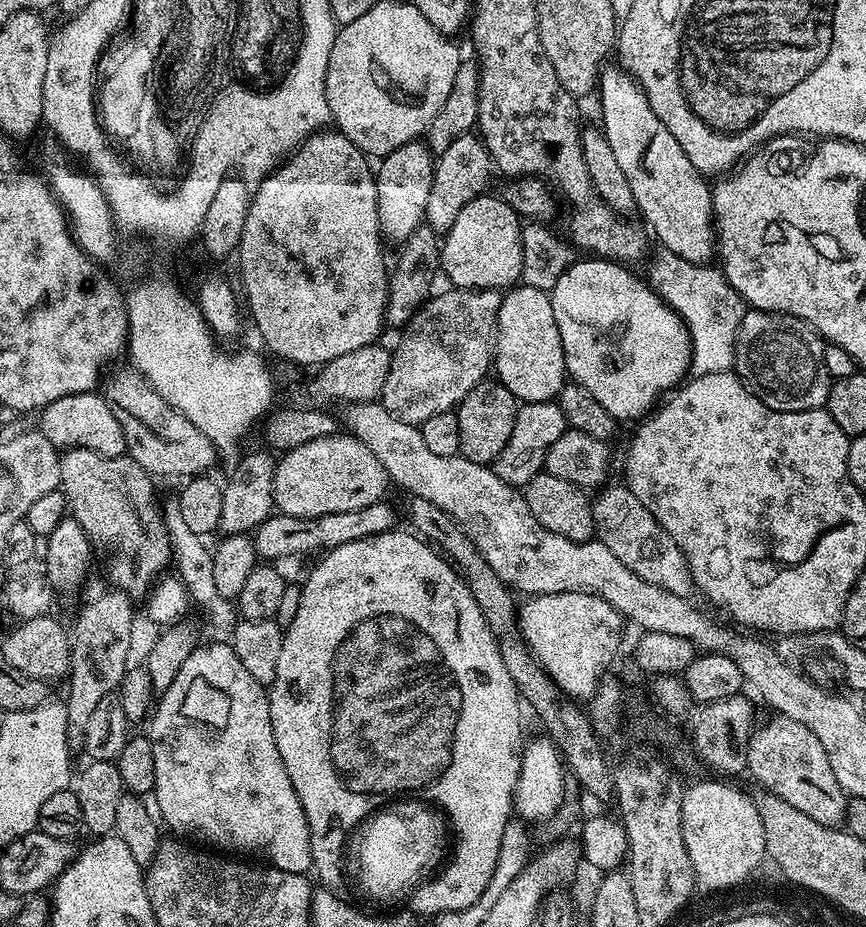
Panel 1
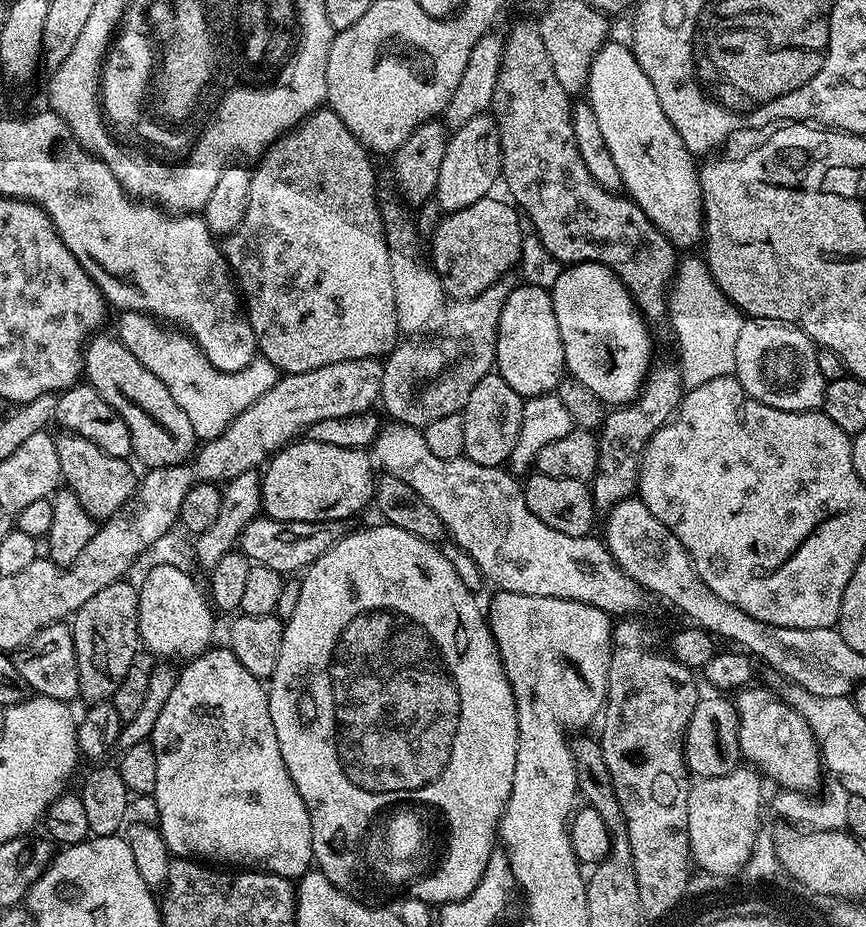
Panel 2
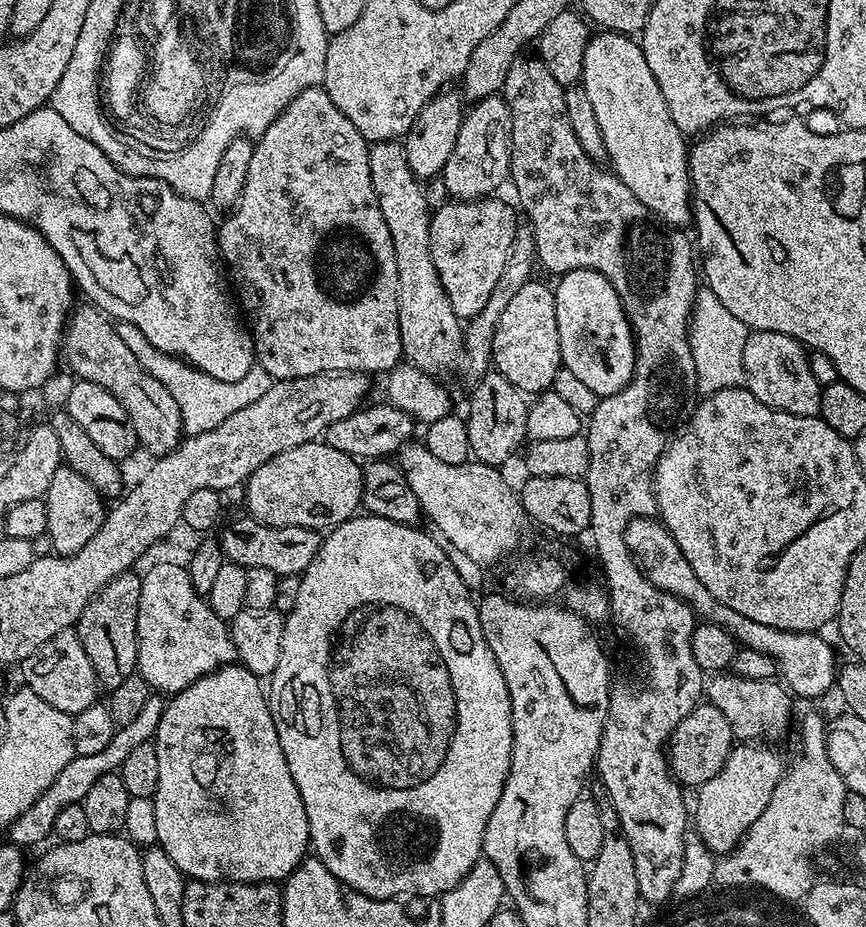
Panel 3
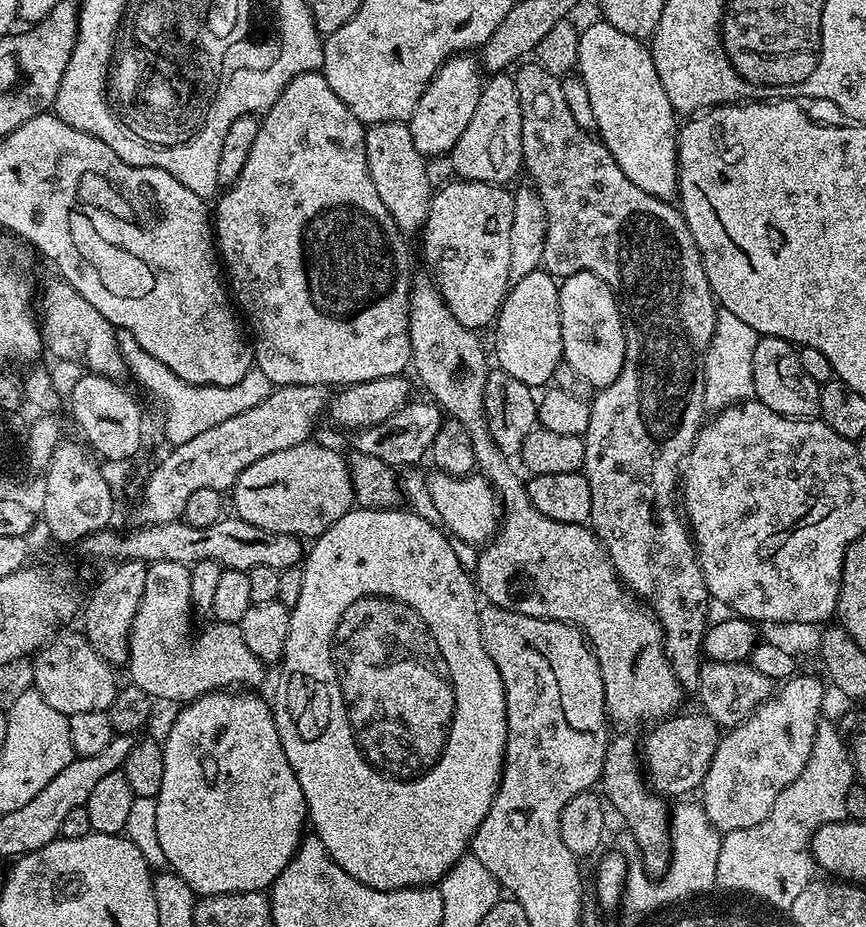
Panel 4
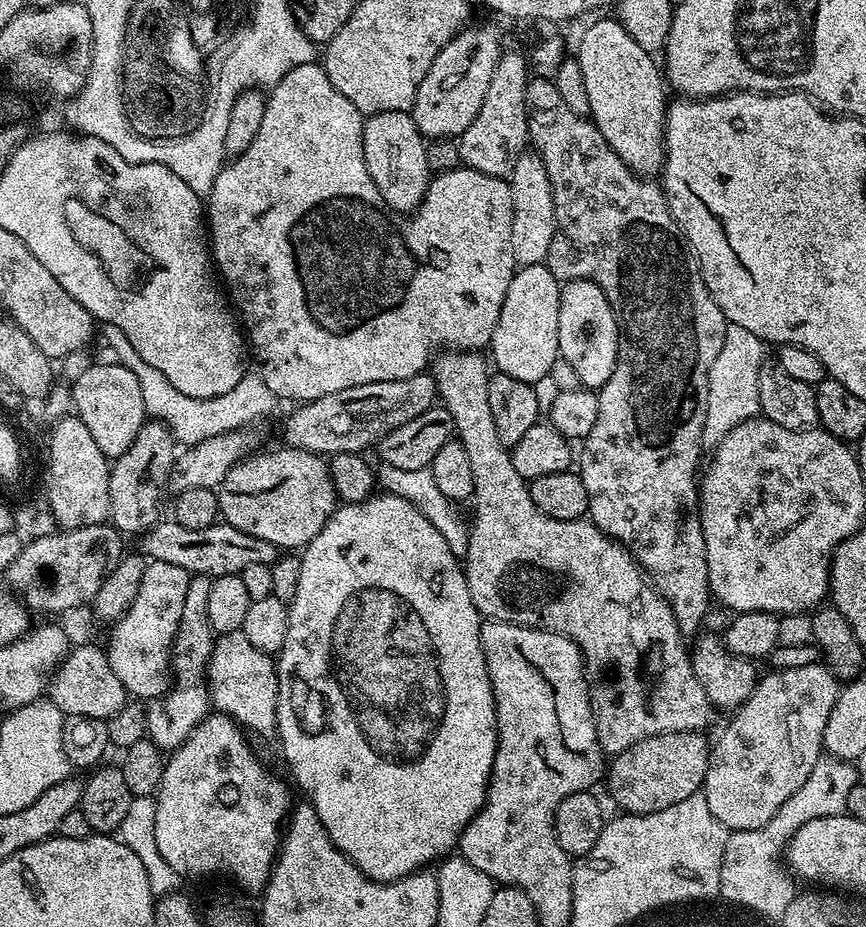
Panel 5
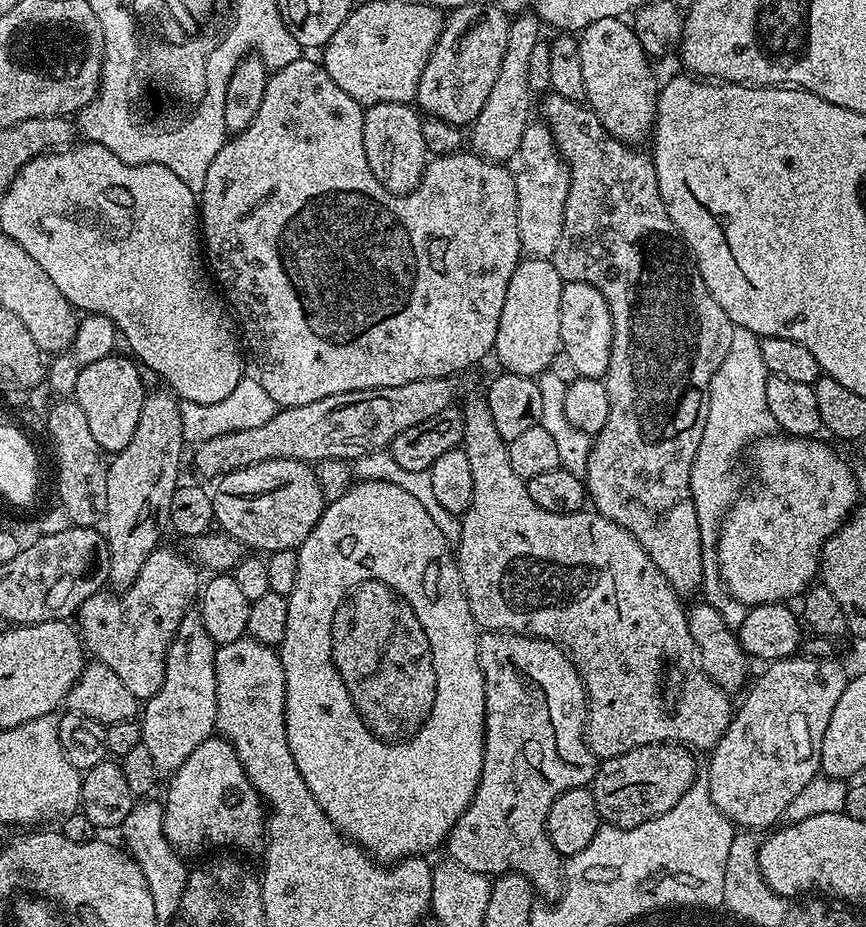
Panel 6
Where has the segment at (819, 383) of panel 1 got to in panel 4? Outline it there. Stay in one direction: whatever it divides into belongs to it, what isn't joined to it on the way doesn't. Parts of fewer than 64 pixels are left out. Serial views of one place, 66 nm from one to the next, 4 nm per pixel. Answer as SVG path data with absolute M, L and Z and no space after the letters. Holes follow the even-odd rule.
M765 336L754 346L754 396L770 410L796 420L810 420L820 415L820 385L802 370L797 345L782 338Z

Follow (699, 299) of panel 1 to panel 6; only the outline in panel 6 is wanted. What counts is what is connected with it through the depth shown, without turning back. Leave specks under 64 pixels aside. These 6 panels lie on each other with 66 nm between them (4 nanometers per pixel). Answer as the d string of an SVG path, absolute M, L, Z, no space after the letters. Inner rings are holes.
M734 327L734 338L730 342L730 354L718 366L714 378L710 382L710 402L708 403L708 413L706 414L706 430L702 430L702 442L698 446L698 454L694 458L694 466L690 474L690 490L694 498L694 506L698 514L698 526L700 527L700 541L704 547L704 582L702 585L702 596L707 604L714 606L718 614L722 614L722 622L730 626L733 630L738 630L746 618L748 608L745 605L733 600L724 581L720 579L720 573L716 567L716 539L720 533L720 522L724 519L725 512L732 505L733 500L738 495L736 488L736 476L732 471L736 468L736 455L740 451L747 449L764 436L773 435L776 423L768 409L766 402L766 386L770 379L770 373L766 362L762 362L762 352L760 350L761 337L756 336L750 330Z

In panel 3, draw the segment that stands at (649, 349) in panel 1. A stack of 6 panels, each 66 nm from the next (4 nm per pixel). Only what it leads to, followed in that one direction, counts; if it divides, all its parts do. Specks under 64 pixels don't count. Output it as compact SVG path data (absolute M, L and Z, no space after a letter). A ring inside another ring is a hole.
M589 268L565 272L554 284L560 363L594 390L597 398L618 394L632 380L636 365L636 342L614 286Z

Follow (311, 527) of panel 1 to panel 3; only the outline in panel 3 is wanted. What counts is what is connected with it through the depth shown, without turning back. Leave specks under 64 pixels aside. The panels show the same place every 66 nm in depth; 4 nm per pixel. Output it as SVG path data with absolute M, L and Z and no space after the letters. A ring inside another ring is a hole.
M251 518L236 520L221 536L218 536L220 549L224 552L225 561L240 564L250 569L254 566L266 566L266 570L274 570L276 576L300 576L314 562L314 558L320 549L321 533L315 528L306 526L266 526L262 522Z

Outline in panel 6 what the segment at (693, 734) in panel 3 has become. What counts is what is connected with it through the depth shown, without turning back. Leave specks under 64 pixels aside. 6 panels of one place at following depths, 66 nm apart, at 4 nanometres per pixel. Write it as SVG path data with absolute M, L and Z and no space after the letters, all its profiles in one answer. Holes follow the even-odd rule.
M644 744L621 756L603 761L592 779L594 802L600 807L600 819L615 828L633 828L666 814L698 779L696 760L687 747L675 744Z

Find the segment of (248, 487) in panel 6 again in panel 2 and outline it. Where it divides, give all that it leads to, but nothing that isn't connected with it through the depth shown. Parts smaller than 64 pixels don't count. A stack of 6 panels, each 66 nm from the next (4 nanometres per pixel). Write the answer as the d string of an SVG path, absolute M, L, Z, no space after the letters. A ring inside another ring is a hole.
M297 439L281 448L263 469L260 477L263 515L286 522L351 521L355 512L373 503L377 477L372 476L372 468L374 460L367 451Z

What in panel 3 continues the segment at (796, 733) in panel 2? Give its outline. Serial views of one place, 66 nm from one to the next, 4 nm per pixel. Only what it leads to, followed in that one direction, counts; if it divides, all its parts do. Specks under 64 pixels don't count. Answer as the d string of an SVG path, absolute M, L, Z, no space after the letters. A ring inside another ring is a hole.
M716 674L707 681L706 700L730 722L733 737L740 742L776 742L788 732L792 720L792 700L787 687L779 679L744 680L735 674Z

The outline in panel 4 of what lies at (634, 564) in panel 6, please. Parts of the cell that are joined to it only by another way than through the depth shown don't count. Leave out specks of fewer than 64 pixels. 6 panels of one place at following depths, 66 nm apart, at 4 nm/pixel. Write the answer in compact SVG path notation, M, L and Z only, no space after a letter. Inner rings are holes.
M431 279L419 280L413 283L408 294L408 350L410 353L410 364L414 369L416 367L416 376L424 383L424 388L429 392L431 399L451 419L457 420L459 424L464 425L466 434L470 436L470 442L474 448L474 458L476 459L476 468L479 475L483 476L489 484L492 485L499 503L502 505L502 519L499 521L496 529L496 535L479 549L476 558L476 567L474 569L474 583L481 597L485 596L487 603L493 608L505 608L506 610L514 610L518 614L526 614L530 618L542 618L543 620L557 620L563 624L572 624L575 628L579 628L584 634L585 640L588 641L592 652L596 655L596 661L600 667L602 674L602 682L604 683L604 710L613 725L616 724L640 724L643 720L652 720L651 722L659 722L675 713L676 708L680 704L680 699L686 696L685 689L680 687L676 672L668 662L668 655L664 653L664 631L660 628L660 622L652 615L651 611L643 603L632 602L636 604L628 604L630 601L629 593L626 591L623 584L620 583L620 577L617 576L612 568L612 563L608 561L608 555L604 553L604 546L596 539L595 532L591 527L583 524L567 524L566 522L554 522L550 518L546 518L542 514L538 514L538 510L534 510L534 506L528 497L528 489L516 477L514 469L508 465L509 457L498 450L496 443L490 438L490 430L488 423L484 420L484 390L486 388L486 378L490 371L490 356L484 353L484 348L480 345L480 340L475 331L466 326L462 326L458 322L458 318L454 318L454 314L450 314L448 304L442 298L442 294L437 289L435 283Z

